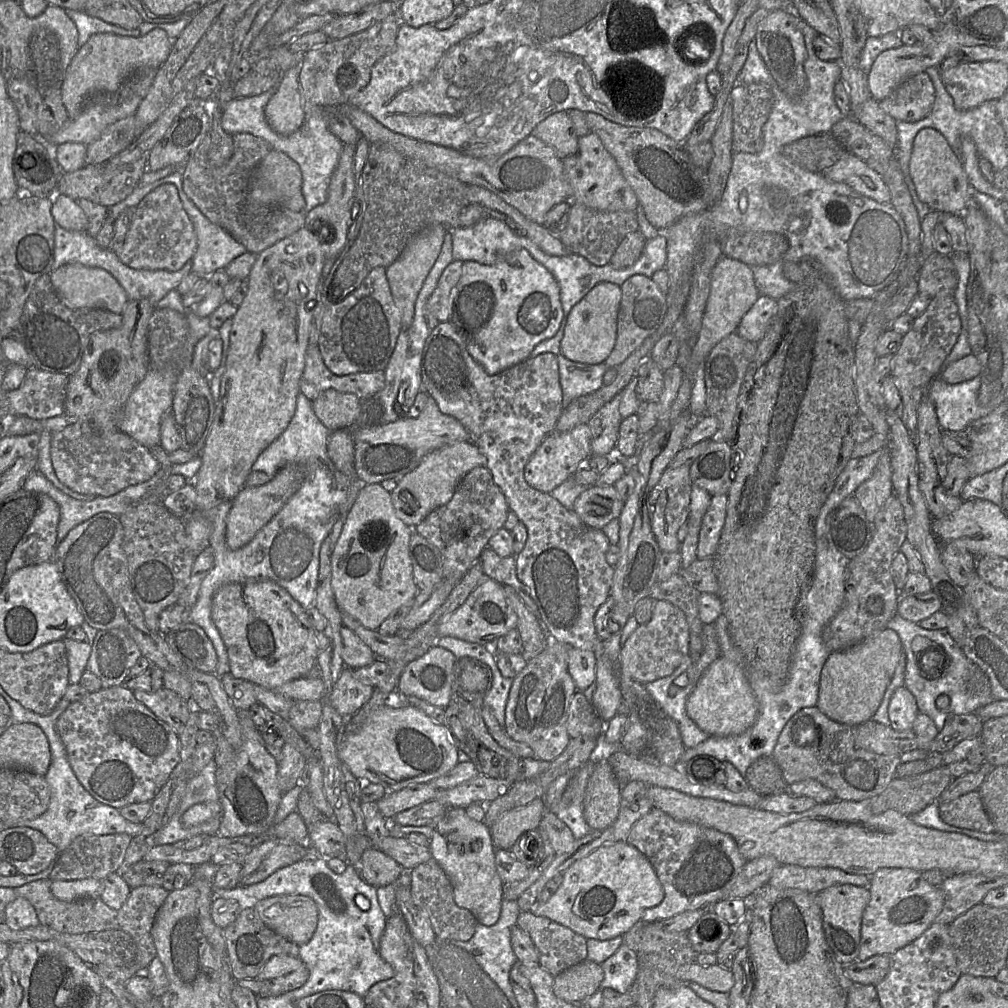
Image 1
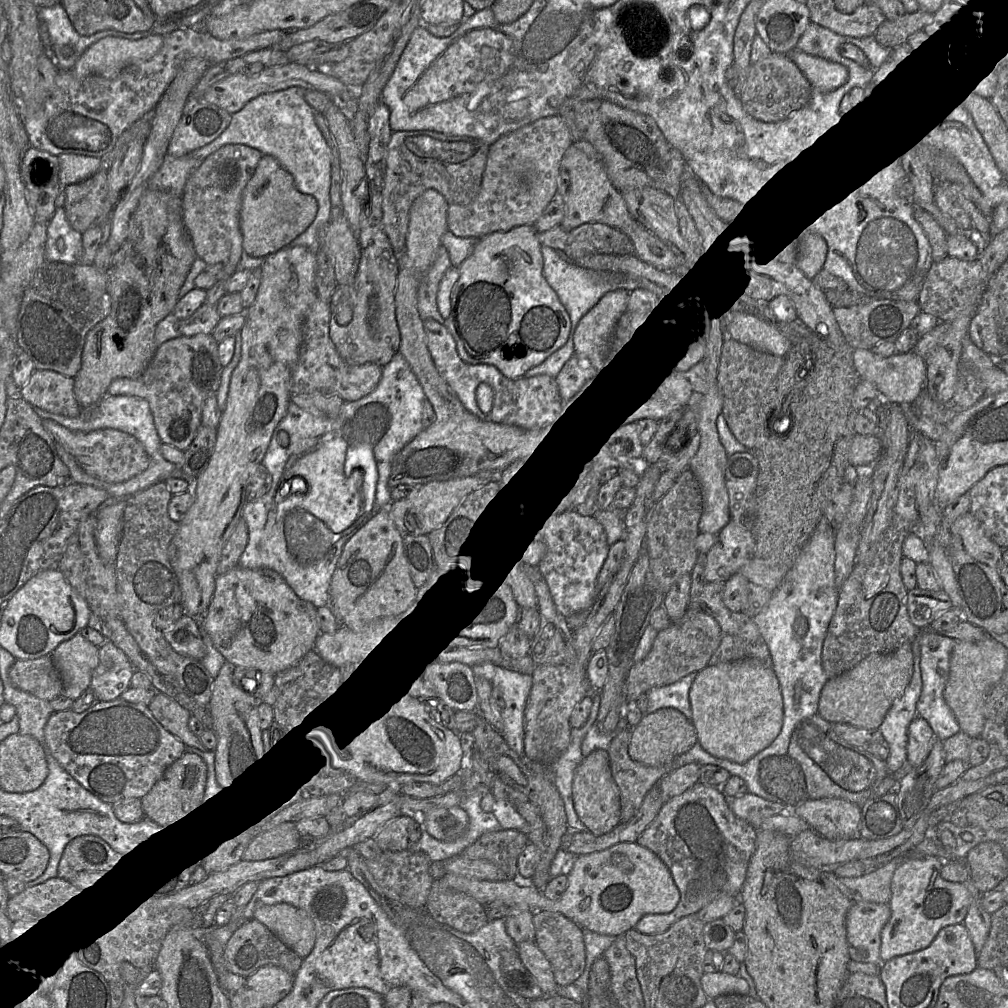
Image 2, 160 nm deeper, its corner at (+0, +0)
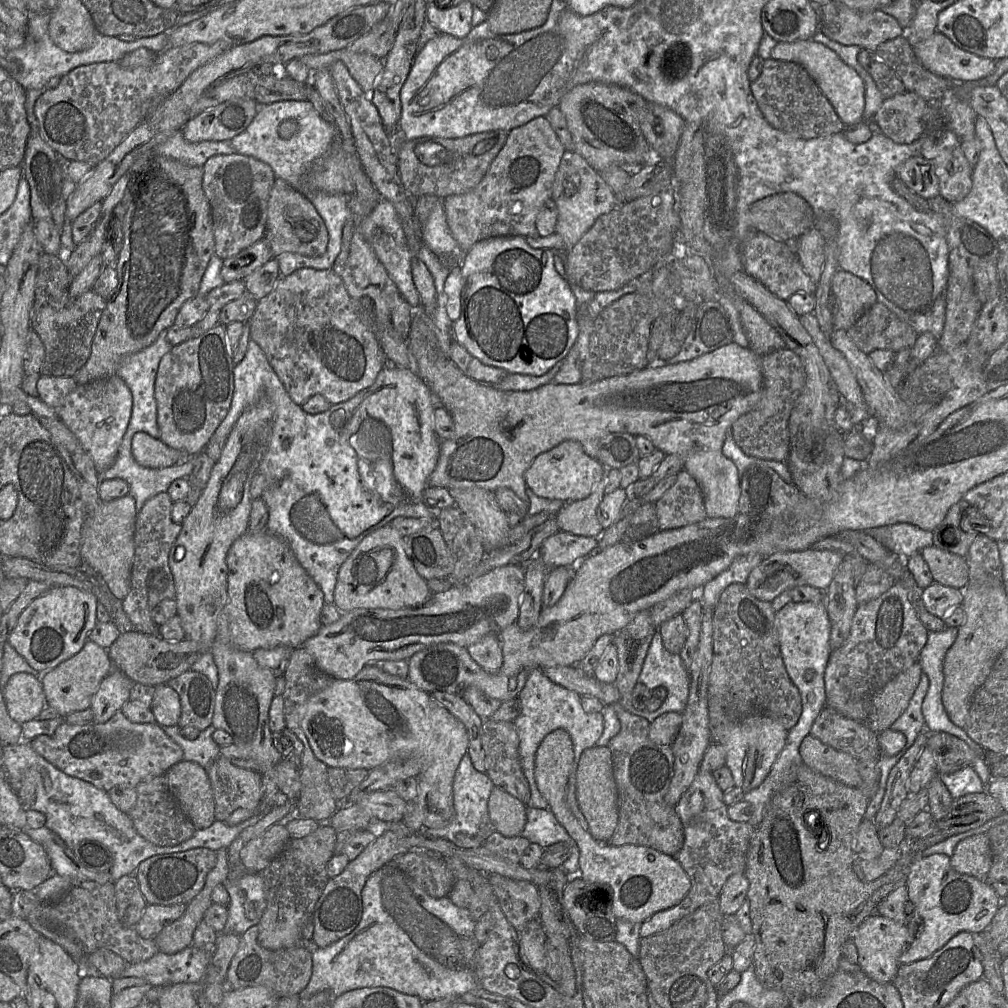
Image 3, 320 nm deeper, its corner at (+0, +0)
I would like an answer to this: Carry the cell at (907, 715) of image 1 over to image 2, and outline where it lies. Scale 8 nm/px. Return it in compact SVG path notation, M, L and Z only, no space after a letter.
M917 715L908 726L907 761L912 767L920 766L928 757L936 740L928 722Z

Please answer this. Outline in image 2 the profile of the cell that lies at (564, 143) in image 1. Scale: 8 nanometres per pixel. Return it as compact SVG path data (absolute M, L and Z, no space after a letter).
M560 115L537 119L501 136L490 146L476 198L468 205L448 204L448 230L462 238L482 238L521 225L534 226L546 206L557 197L560 163L572 143Z

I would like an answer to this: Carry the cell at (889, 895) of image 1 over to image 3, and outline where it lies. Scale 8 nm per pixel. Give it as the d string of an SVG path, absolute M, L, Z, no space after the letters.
M945 854L921 856L914 861L905 885L909 900L906 905L907 928L911 933L915 929L916 936L899 957L901 965L931 957L959 932L983 932L1002 902L991 884L956 872L951 867L950 857Z

